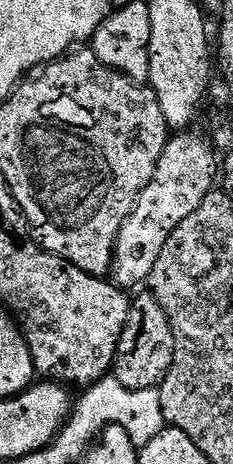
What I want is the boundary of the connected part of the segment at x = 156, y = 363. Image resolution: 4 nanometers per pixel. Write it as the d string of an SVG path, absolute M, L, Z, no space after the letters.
M145 291L142 297L134 296L129 303L127 323L119 339L111 375L131 391L157 389L163 383L167 371L171 371L174 359L175 335L163 307L159 307L152 292Z

